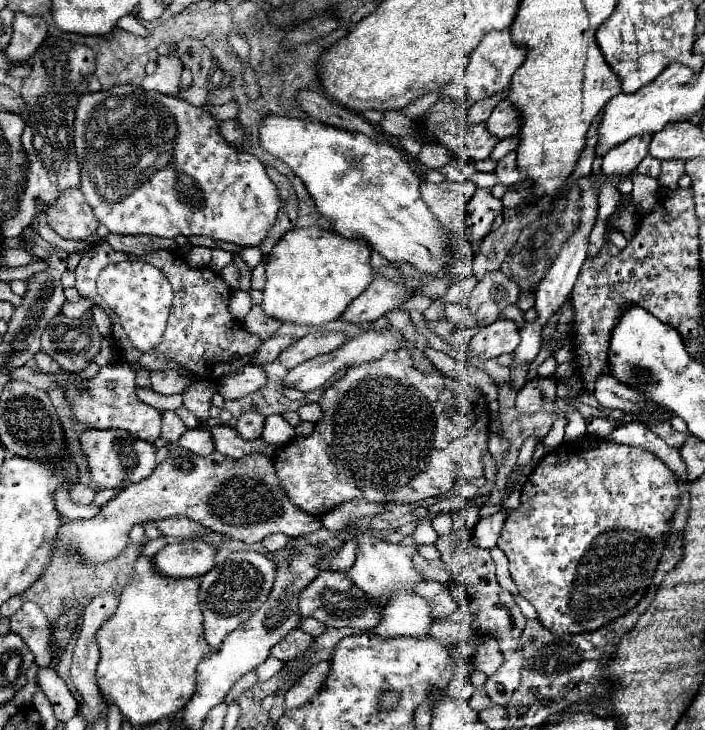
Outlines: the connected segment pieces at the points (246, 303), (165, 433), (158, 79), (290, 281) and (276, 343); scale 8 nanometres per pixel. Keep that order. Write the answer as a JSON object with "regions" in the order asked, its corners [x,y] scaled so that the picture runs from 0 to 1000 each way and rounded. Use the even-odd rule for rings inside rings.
{"regions":[[[[332,397],[325,415],[325,427],[335,438],[346,438],[346,433],[352,430],[352,425],[357,422],[357,405],[355,400],[346,397]]],[[[244,562],[230,564],[230,595],[227,595],[227,600],[233,600],[241,608],[252,608],[255,597],[261,592],[264,592],[264,584],[250,564],[244,564]]],[[[244,66],[238,77],[224,77],[224,93],[216,104],[207,104],[201,118],[207,123],[224,123],[230,129],[250,129],[255,118],[255,101],[258,101],[258,82]]],[[[451,310],[409,315],[386,340],[383,359],[377,362],[372,425],[400,441],[437,447],[479,438],[494,416],[530,384],[525,345],[528,340],[516,329],[485,326],[474,315]]],[[[386,460],[386,463],[380,463],[377,468],[372,468],[372,474],[366,477],[366,482],[360,485],[360,490],[363,490],[363,499],[369,501],[369,504],[374,504],[374,501],[380,501],[389,490],[394,490],[394,485],[400,482],[400,479],[406,479],[411,471],[417,471],[417,466],[420,463],[414,463],[414,460]]]]}

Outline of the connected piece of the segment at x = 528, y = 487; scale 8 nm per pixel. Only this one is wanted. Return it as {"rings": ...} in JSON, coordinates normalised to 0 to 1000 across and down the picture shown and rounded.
{"rings":[[[828,597],[828,600],[814,603],[814,605],[797,605],[791,614],[777,619],[763,633],[763,638],[757,641],[757,647],[752,649],[752,655],[746,658],[746,663],[740,668],[740,690],[738,690],[738,696],[723,699],[718,704],[718,715],[715,715],[712,726],[709,726],[709,737],[706,737],[704,748],[718,759],[721,773],[723,773],[726,795],[732,797],[738,814],[763,836],[763,847],[766,847],[772,860],[777,860],[789,871],[843,866],[843,863],[851,863],[851,860],[862,858],[874,847],[888,844],[913,819],[916,808],[925,800],[925,789],[930,784],[930,775],[933,775],[933,770],[939,764],[939,751],[945,748],[945,734],[950,732],[950,712],[953,712],[953,707],[959,701],[965,679],[967,679],[967,674],[962,671],[956,649],[922,616],[899,614],[899,611],[888,611],[888,608],[874,608],[874,605],[848,600],[848,597]]]}

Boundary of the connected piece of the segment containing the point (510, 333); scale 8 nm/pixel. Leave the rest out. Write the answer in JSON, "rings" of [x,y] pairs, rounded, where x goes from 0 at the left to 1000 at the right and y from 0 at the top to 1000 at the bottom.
{"rings":[[[704,438],[684,449],[667,471],[667,485],[684,493],[706,490],[715,482],[729,482],[738,471],[738,449],[726,438]]]}

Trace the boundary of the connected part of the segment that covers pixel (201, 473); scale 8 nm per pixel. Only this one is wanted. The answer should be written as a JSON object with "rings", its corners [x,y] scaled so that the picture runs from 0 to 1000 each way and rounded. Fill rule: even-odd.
{"rings":[[[250,611],[210,655],[176,668],[136,710],[91,718],[82,732],[82,753],[94,745],[105,745],[122,770],[159,767],[179,751],[182,729],[190,718],[207,718],[213,712],[241,707],[267,707],[295,726],[323,732],[349,745],[372,742],[377,734],[391,729],[406,734],[431,734],[457,723],[457,710],[431,704],[406,679],[391,652],[389,633],[377,625],[363,622],[332,630],[304,619],[287,627]]]}

